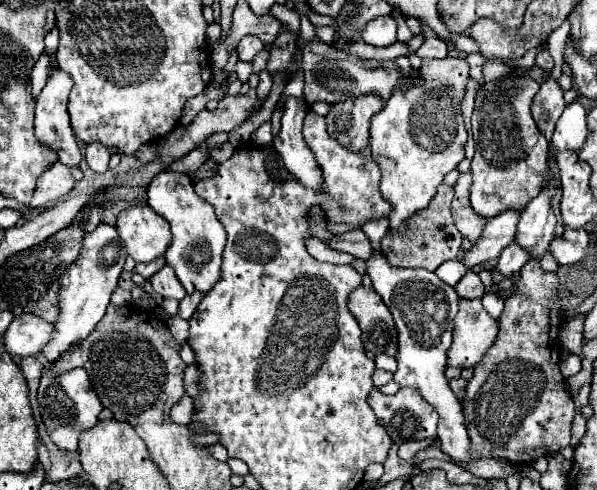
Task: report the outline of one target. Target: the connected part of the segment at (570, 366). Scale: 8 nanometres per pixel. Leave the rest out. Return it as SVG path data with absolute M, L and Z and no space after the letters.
M569 355L561 361L561 373L563 373L565 379L579 373L579 369L581 369L581 359L577 355Z

